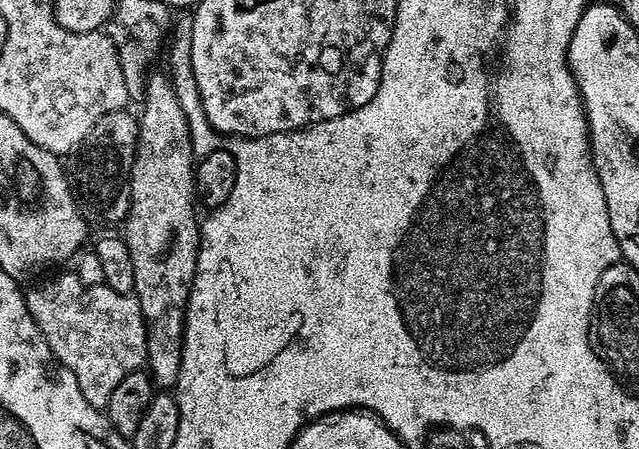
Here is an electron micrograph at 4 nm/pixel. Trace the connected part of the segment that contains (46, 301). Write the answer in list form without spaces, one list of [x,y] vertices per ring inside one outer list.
[[[69,273],[44,279],[32,288],[27,288],[24,291],[24,300],[30,317],[34,317],[42,337],[46,337],[52,354],[56,356],[56,362],[74,373],[78,389],[82,389],[82,397],[86,397],[90,405],[107,408],[110,393],[114,393],[118,381],[122,381],[126,373],[134,373],[145,366],[148,358],[148,326],[144,324],[140,302],[135,294],[123,295],[103,285],[88,286],[77,274]]]

